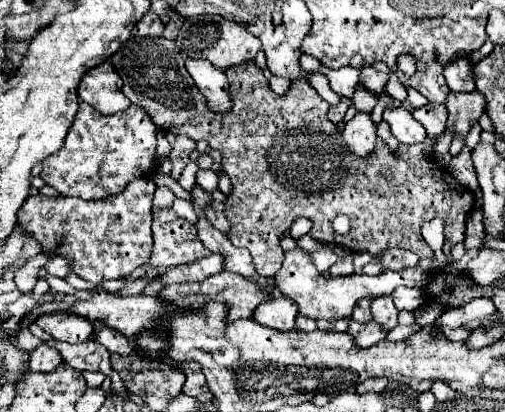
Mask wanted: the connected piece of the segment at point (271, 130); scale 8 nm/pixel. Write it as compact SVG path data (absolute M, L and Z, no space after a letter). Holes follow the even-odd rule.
M131 36L131 38L111 56L111 64L113 64L113 68L117 70L117 74L119 74L121 80L123 80L123 94L125 94L135 106L145 108L145 112L149 112L149 116L151 116L151 120L157 124L157 128L167 130L167 132L173 132L173 134L185 134L185 136L189 136L189 138L193 138L193 140L205 140L207 146L209 146L211 150L217 150L217 152L221 154L225 174L231 178L231 186L233 186L233 188L231 188L231 194L229 194L227 200L225 200L225 216L231 220L231 228L229 228L229 232L227 232L227 238L231 240L233 246L237 246L237 248L247 248L247 250L249 250L249 254L251 254L251 258L253 258L255 270L257 270L261 276L265 276L265 278L273 276L273 272L277 272L277 270L281 268L281 264L283 264L283 248L279 246L279 238L291 228L293 220L299 218L299 216L305 216L305 218L309 218L309 220L313 222L313 238L315 238L315 240L331 242L331 244L349 248L349 250L353 250L353 252L361 252L361 250L363 250L363 252L369 252L371 256L377 256L377 254L381 254L381 252L387 250L387 248L403 248L403 250L411 250L411 252L419 254L421 258L433 258L433 250L425 244L425 240L423 240L423 236L421 236L421 226L423 226L425 222L429 222L431 218L441 218L443 224L445 224L445 246L443 246L443 252L445 252L445 254L449 254L451 248L453 248L457 242L463 242L463 240L465 240L465 222L467 222L469 210L473 210L475 198L473 198L473 194L471 194L469 190L465 190L449 172L441 170L441 166L437 164L437 160L435 160L433 156L425 156L425 148L431 146L431 140L429 140L429 138L427 138L423 144L417 144L417 146L399 144L399 148L397 148L395 152L379 138L379 142L377 142L373 154L371 154L367 160L357 160L357 158L353 158L353 156L349 156L349 154L345 152L345 148L343 148L343 144L341 144L341 134L335 132L335 124L329 122L329 118L327 118L329 104L315 92L315 88L313 88L307 80L295 80L295 82L291 82L289 92L283 94L283 96L279 96L279 94L275 94L275 92L269 88L267 78L263 76L261 68L257 68L257 64L255 64L253 60L225 70L225 74L227 74L227 78L229 78L229 82L231 82L229 94L231 94L231 100L233 100L233 108L231 108L229 112L225 112L225 114L213 114L211 110L207 110L203 94L201 94L195 86L191 86L191 76L187 74L185 66L181 64L179 48L175 46L175 42L165 40L165 38L161 38L161 36L159 36L159 38L149 38L149 36L137 38L137 36ZM339 214L345 214L345 216L351 218L351 232L349 232L347 236L335 234L335 230L333 230L333 226L331 226L333 218L339 216Z

